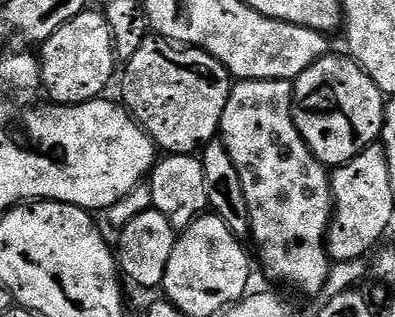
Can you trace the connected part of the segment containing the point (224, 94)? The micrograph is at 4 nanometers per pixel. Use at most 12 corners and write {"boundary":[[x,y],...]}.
{"boundary":[[150,35],[121,100],[159,150],[219,136],[232,78]]}

